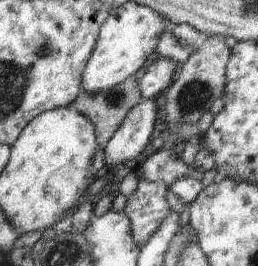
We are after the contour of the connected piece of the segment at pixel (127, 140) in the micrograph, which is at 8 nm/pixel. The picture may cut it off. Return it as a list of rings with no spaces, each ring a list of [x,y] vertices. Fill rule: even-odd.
[[[143,98],[127,113],[117,132],[106,142],[103,172],[130,162],[147,148],[147,144],[151,143],[158,107],[155,106],[155,100]]]

